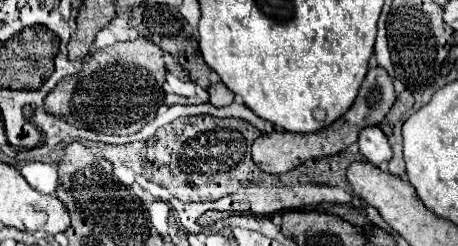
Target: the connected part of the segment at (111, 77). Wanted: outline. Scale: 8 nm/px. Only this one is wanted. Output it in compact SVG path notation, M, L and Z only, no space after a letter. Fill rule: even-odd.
M146 37L98 49L84 59L80 73L62 79L54 91L48 93L44 99L46 111L76 127L100 133L104 133L104 127L112 125L150 121L156 117L158 107L164 105L162 85L166 81L166 65L162 57L164 51Z

